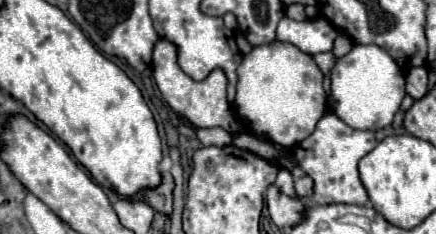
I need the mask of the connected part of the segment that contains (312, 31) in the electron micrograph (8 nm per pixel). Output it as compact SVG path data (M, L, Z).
M285 16L277 28L279 42L289 42L311 56L319 52L329 52L337 34L339 30L323 16L305 22L297 22Z

